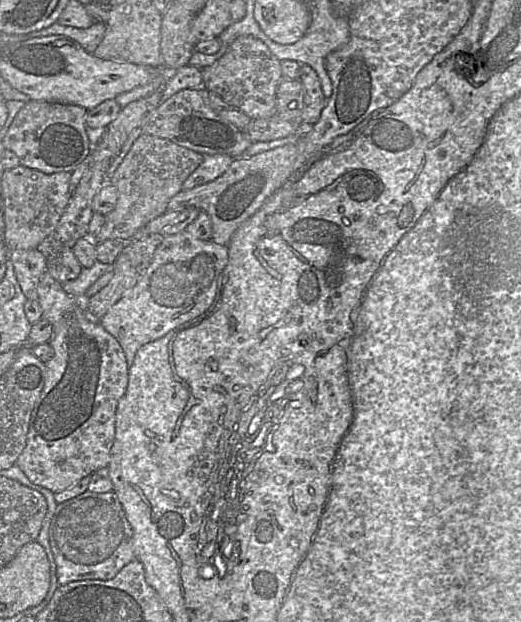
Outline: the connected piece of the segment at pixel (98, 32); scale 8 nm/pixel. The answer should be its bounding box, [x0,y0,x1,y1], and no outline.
[28,20,107,52]

